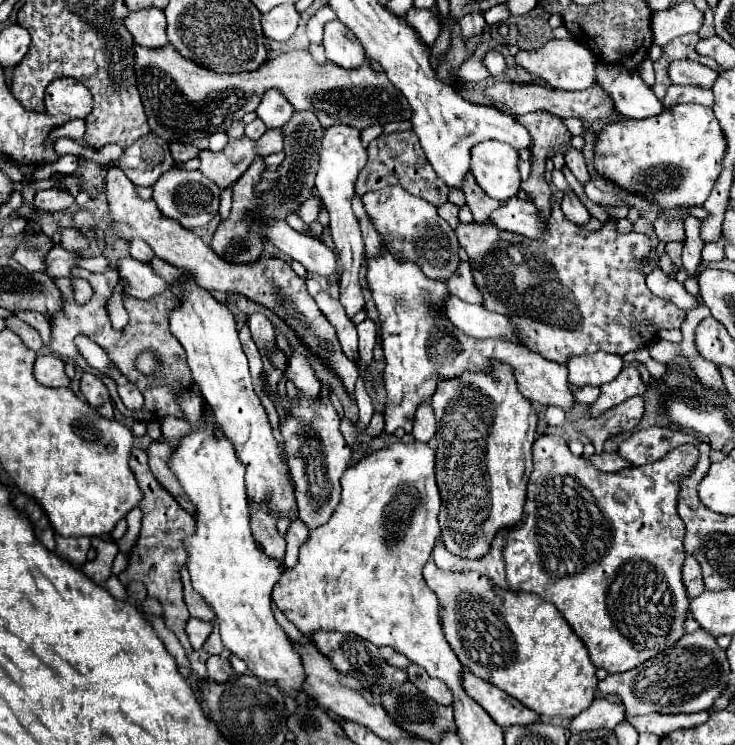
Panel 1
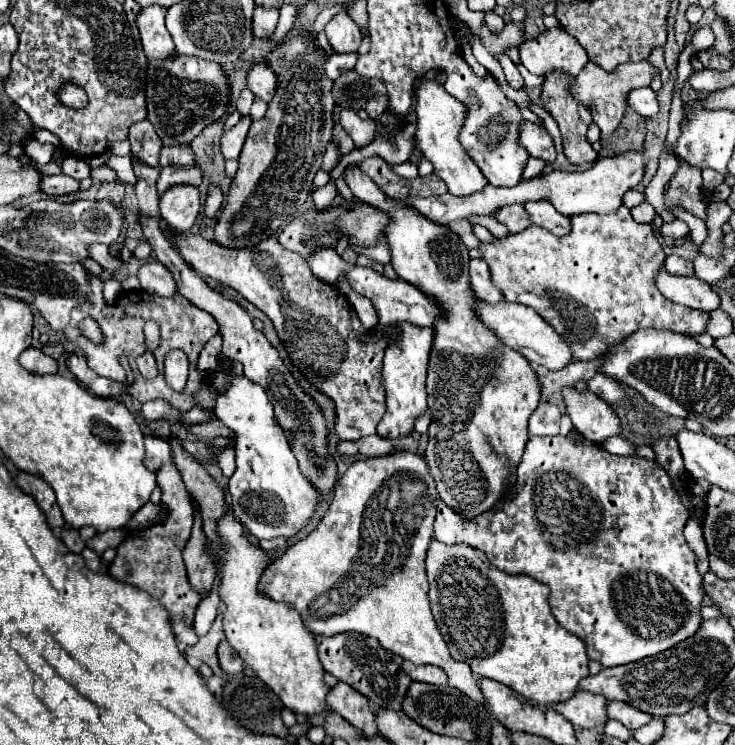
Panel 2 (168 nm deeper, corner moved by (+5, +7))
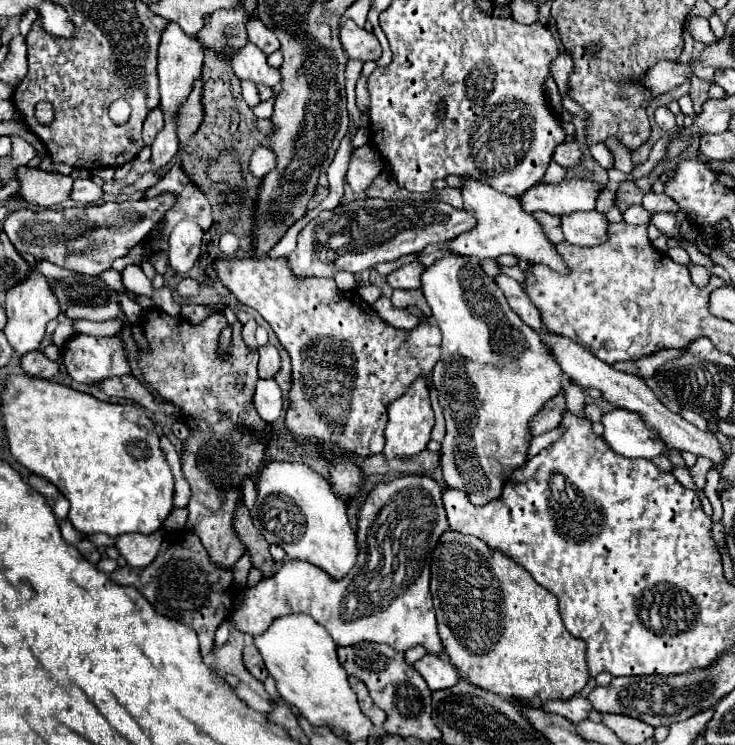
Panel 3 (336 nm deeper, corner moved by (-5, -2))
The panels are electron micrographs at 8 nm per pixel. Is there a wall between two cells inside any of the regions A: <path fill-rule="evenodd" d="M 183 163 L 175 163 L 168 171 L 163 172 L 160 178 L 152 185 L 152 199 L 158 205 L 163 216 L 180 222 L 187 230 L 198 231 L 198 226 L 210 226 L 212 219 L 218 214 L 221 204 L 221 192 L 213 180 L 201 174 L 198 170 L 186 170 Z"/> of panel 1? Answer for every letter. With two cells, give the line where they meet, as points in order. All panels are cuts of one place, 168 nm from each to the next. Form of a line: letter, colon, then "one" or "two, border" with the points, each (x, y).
A: one

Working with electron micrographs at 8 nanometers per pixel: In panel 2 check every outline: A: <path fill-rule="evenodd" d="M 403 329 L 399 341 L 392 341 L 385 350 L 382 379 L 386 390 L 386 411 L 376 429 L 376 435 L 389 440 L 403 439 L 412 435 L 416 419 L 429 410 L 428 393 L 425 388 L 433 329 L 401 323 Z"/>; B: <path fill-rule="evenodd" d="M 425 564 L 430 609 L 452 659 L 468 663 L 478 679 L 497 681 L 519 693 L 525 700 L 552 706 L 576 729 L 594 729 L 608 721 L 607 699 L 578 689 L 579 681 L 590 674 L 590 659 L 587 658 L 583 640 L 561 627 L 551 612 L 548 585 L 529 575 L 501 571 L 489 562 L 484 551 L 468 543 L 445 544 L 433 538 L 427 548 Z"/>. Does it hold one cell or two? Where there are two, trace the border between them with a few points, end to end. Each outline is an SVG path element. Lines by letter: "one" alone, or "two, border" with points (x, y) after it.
A: one
B: two, border (578, 690), (565, 700), (551, 705)

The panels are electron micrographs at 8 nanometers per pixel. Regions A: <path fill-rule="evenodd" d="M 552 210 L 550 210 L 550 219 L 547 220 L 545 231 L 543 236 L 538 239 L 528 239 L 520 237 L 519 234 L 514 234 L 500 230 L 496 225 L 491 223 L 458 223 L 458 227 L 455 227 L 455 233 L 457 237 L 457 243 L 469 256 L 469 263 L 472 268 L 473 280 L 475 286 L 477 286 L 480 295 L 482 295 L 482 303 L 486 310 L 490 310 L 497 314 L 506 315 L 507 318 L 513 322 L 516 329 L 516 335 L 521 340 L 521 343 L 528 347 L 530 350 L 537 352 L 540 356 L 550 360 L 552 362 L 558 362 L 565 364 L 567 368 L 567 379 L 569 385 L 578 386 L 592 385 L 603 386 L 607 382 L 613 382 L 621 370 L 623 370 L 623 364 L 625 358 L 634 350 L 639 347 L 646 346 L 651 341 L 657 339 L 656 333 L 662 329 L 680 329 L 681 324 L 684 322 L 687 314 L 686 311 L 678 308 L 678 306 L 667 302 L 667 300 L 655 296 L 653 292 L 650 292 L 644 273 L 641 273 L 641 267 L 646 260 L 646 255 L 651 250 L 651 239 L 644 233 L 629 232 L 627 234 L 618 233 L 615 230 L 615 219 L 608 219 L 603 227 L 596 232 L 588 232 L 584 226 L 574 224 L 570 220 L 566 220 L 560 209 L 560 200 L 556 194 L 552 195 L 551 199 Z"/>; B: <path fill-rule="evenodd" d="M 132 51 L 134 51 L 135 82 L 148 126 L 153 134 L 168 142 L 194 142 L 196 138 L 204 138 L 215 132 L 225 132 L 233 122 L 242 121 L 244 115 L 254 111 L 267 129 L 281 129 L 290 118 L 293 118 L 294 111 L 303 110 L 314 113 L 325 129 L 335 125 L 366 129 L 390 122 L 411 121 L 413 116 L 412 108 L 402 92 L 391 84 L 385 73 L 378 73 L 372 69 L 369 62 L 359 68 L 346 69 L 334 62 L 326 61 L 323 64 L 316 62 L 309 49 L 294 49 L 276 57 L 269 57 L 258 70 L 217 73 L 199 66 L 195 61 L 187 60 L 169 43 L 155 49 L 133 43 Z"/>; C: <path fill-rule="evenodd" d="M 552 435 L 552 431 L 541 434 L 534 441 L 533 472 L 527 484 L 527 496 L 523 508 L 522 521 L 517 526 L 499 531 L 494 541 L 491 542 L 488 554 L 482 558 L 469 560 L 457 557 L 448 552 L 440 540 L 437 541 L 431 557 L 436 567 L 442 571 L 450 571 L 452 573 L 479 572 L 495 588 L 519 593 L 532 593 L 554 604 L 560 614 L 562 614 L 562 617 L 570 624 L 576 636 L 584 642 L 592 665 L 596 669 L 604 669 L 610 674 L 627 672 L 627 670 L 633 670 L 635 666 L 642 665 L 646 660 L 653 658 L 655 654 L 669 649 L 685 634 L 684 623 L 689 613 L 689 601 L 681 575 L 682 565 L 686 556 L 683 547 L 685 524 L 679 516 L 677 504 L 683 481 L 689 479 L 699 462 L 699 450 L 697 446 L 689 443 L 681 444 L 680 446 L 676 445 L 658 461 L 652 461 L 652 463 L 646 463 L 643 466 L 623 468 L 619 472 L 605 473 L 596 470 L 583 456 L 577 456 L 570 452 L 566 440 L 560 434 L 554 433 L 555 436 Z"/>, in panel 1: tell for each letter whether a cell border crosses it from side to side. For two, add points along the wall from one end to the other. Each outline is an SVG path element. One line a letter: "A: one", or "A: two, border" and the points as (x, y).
A: two, border (624, 358), (618, 353), (607, 353), (598, 350), (589, 354), (572, 355), (565, 363)
B: two, border (256, 110), (261, 98), (273, 88), (295, 110)
C: one

